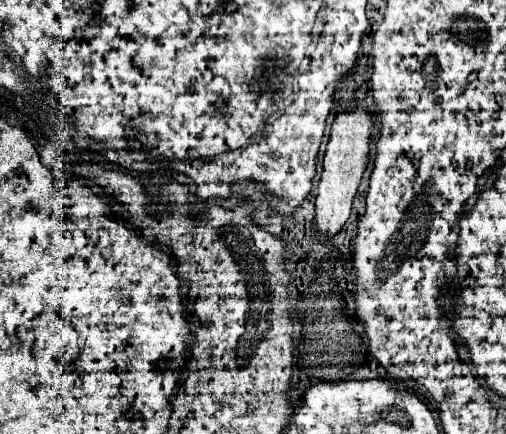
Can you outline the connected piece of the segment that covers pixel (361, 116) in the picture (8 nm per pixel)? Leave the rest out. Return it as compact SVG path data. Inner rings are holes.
M350 110L336 116L332 124L332 136L324 154L324 170L318 184L316 196L316 232L320 234L320 242L330 242L346 224L352 210L352 200L358 192L362 172L368 164L368 146L372 138L372 114L364 110Z

